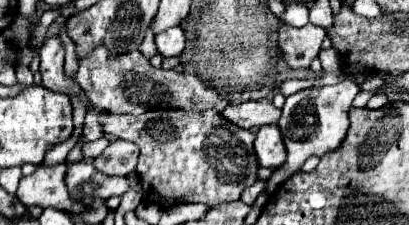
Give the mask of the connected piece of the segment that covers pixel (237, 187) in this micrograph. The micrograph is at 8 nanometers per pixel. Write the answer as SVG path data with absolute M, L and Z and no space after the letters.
M153 109L139 117L135 115L111 115L109 111L99 113L99 121L105 133L133 141L139 145L141 155L137 163L137 171L143 185L143 199L147 203L157 203L161 207L177 205L177 203L207 203L211 207L237 201L241 191L257 181L257 157L253 155L253 139L255 135L247 129L237 127L227 121L219 111L185 111L185 109Z

